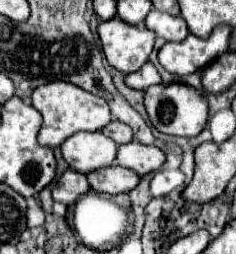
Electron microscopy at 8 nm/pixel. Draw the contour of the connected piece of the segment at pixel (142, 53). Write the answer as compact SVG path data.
M120 18L100 22L98 36L108 64L122 74L130 74L142 68L142 64L148 62L156 40L152 30L130 26Z

